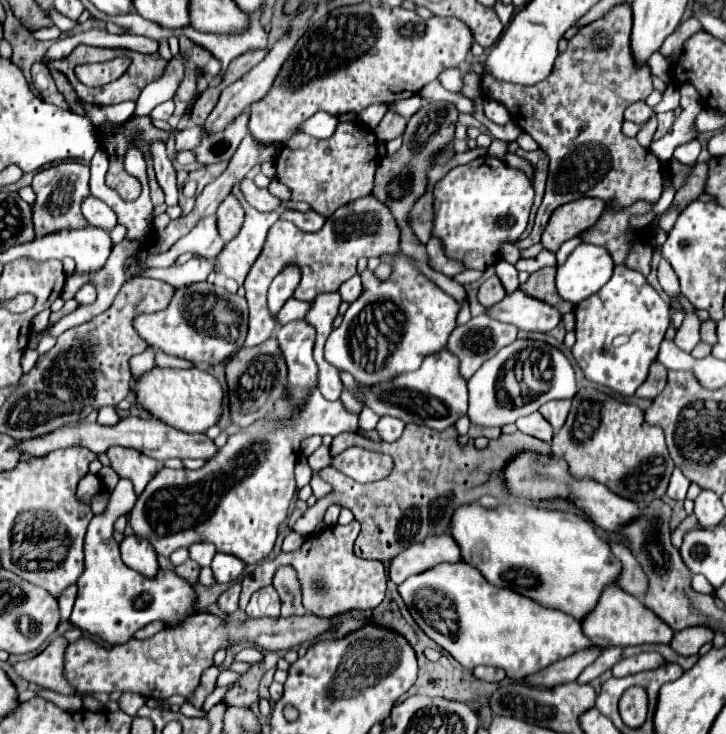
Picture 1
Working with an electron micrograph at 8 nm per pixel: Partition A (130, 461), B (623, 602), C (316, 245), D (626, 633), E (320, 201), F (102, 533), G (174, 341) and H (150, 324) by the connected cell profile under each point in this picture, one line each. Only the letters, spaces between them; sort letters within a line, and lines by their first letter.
A
B D
C
E
F
G H

